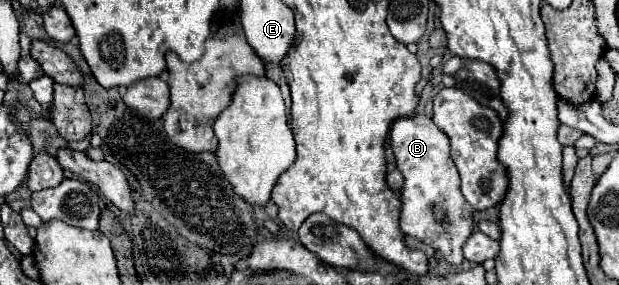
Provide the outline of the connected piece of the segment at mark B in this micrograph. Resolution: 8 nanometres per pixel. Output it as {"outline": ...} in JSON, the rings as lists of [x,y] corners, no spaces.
{"outline":[[[425,114],[397,118],[391,126],[391,148],[405,178],[401,202],[401,230],[431,244],[455,268],[463,264],[461,246],[473,230],[473,208],[459,190],[459,174],[449,156],[449,138]]]}

